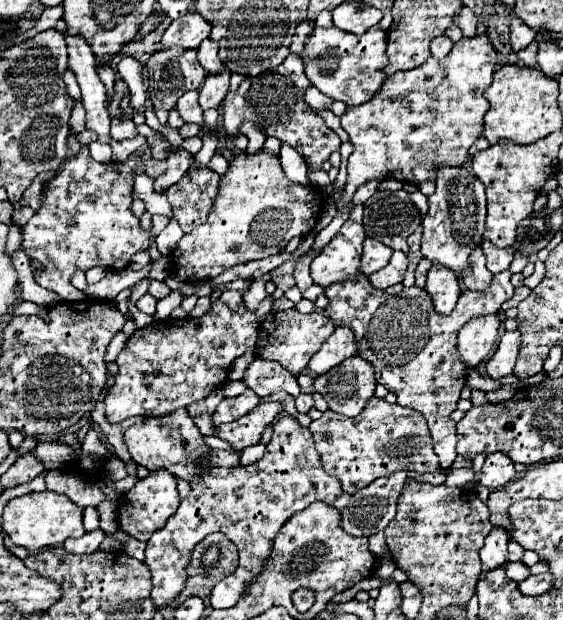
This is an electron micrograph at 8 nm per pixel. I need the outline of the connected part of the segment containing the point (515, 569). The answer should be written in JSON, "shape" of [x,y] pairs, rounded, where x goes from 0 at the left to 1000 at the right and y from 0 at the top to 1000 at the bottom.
{"shape":[[[902,908],[899,911],[899,924],[909,937],[931,937],[941,927],[941,915],[934,915],[931,908]]]}

